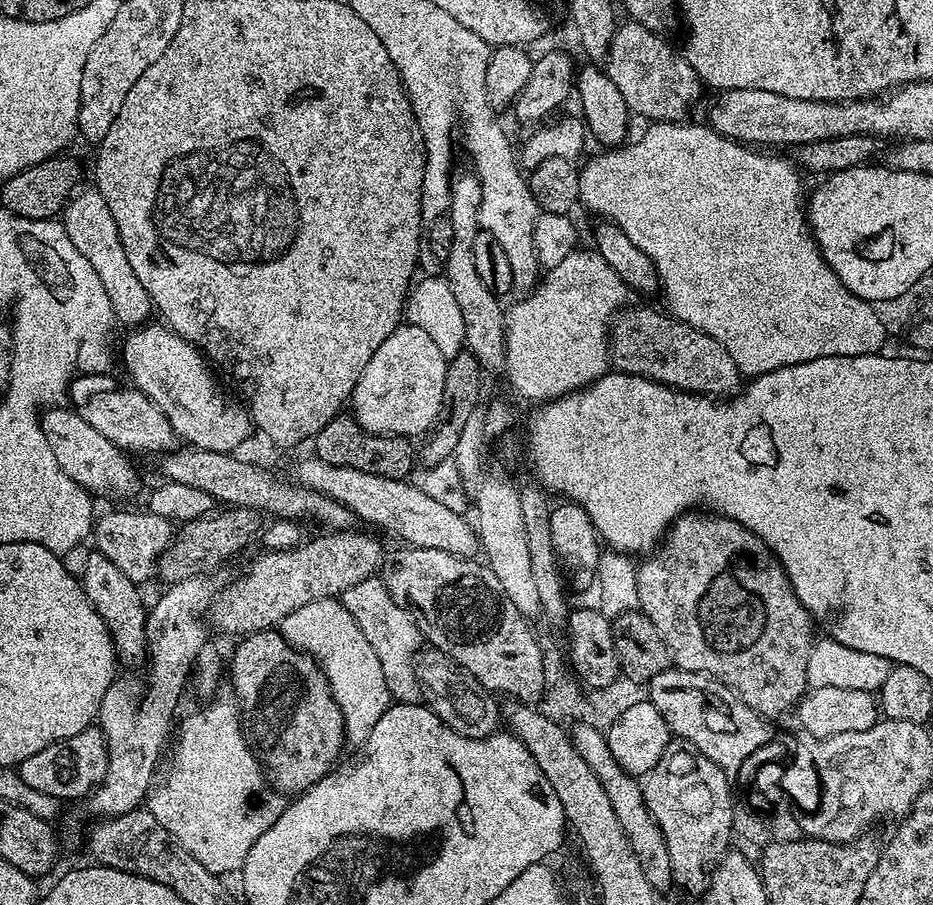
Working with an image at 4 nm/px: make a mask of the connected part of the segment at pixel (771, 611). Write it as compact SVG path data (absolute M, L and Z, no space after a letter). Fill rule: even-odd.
M689 510L683 516L679 516L668 529L663 540L651 554L645 555L639 563L635 565L638 598L640 599L639 611L644 612L658 626L658 634L668 647L668 655L671 663L681 672L701 672L707 676L713 676L723 684L731 686L736 695L750 710L754 710L760 716L773 718L780 716L783 712L791 713L796 705L804 699L809 691L808 667L810 666L810 650L814 643L812 628L814 621L812 615L802 606L798 594L794 594L794 586L790 586L790 578L784 572L784 567L776 559L776 553L771 552L762 542L762 538L755 536L749 528L734 522L725 516L718 516L715 512L707 510Z

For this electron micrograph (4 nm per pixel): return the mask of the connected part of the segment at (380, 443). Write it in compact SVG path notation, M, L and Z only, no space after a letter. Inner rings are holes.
M341 414L326 422L322 430L314 438L316 444L315 459L333 464L357 468L370 474L378 474L395 480L405 479L413 471L414 444L407 436L375 436L364 431L364 427L356 421L355 415ZM413 444L413 448L412 448Z

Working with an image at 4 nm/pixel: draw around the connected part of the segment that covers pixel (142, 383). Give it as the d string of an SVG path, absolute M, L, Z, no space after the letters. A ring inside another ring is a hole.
M152 323L129 331L132 333L124 340L124 368L132 379L129 381L161 408L185 445L233 453L235 447L254 432L247 407L235 395L232 397L224 393L223 386L216 381L217 373L200 349L163 323Z

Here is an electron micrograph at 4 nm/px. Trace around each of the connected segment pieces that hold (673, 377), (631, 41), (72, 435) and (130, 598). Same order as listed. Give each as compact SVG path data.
M632 307L617 312L610 324L608 347L615 371L645 376L668 388L713 398L731 397L741 387L742 373L718 338L710 338L710 334L676 319L667 311Z
M635 22L621 23L616 29L614 38L610 42L610 50L606 61L608 77L618 86L618 94L626 102L626 106L633 113L645 116L648 122L655 121L683 121L684 116L700 100L702 81L699 74L686 62L686 58L679 51L676 52L664 41L665 37L658 32L651 32L646 26Z
M45 407L40 418L40 429L50 450L54 450L58 466L85 492L89 494L101 492L104 496L128 496L135 490L136 472L128 461L129 453L114 442L110 442L105 435L98 434L98 431L71 407Z
M95 550L89 552L89 556L84 560L84 576L82 575L86 598L90 598L94 610L98 610L98 614L106 622L117 657L121 661L143 661L146 656L144 627L148 622L148 614L146 604L140 601L141 589L133 580L126 578L126 574L122 574L122 570L118 570L118 566L110 562L110 558Z

